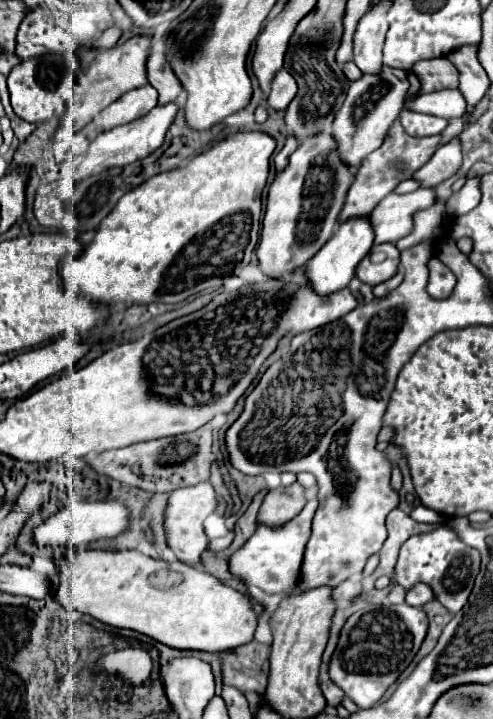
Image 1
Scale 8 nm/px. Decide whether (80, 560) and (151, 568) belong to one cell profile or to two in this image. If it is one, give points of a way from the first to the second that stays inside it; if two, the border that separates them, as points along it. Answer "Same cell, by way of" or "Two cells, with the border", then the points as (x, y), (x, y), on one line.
Same cell, by way of (107, 575), (143, 563)

